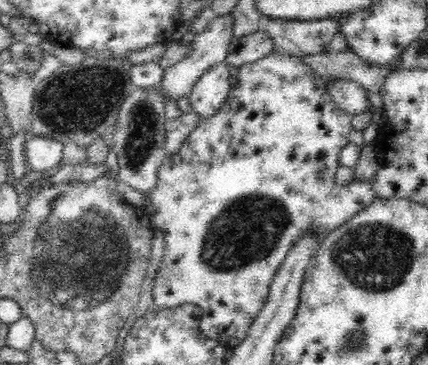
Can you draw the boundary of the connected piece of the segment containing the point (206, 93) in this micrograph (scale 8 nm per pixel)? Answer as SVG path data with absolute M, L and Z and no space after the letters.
M226 62L218 63L196 82L189 96L190 110L199 121L211 119L223 107L231 90L230 66Z

